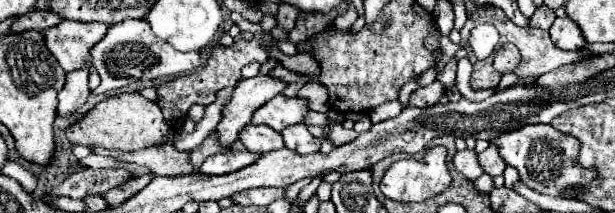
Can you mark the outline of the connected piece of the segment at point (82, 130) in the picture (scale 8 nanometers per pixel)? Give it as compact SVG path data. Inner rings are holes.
M125 92L99 102L81 120L71 124L65 130L65 134L71 144L85 144L85 146L95 144L95 146L127 150L127 152L141 150L161 142L173 142L177 136L177 132L165 124L161 116L161 108L137 92Z

